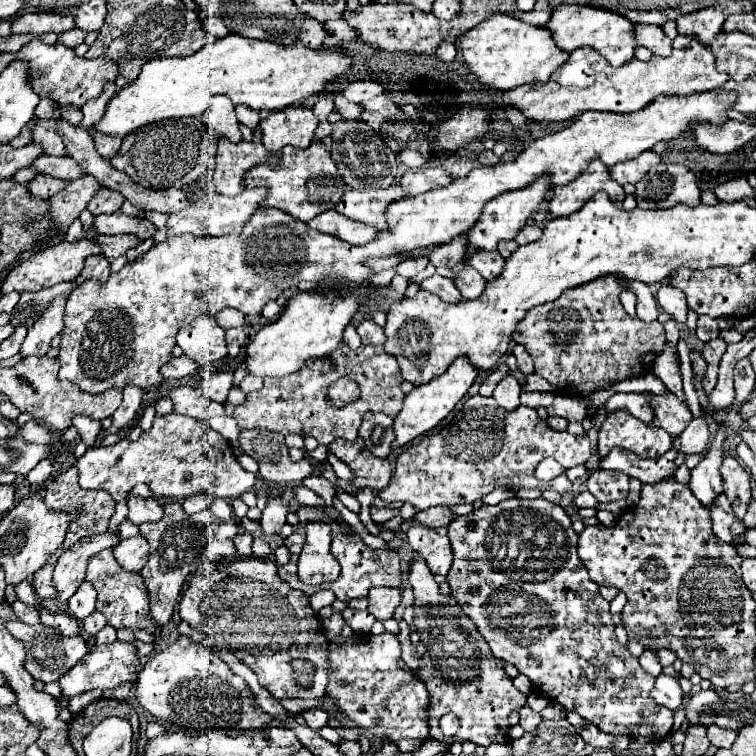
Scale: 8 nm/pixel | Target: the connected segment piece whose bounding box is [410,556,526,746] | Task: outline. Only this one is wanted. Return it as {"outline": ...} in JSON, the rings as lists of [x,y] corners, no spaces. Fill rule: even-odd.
{"outline":[[[420,556],[412,558],[410,584],[412,584],[414,596],[416,596],[414,626],[418,628],[420,640],[426,646],[426,654],[422,656],[422,664],[420,664],[420,676],[424,678],[424,684],[430,692],[430,708],[428,708],[430,736],[440,740],[440,742],[448,742],[448,744],[464,742],[464,740],[470,740],[476,746],[490,746],[494,742],[498,742],[498,744],[508,742],[508,730],[510,730],[508,716],[526,704],[526,696],[512,684],[512,678],[504,672],[504,662],[490,654],[486,640],[480,638],[478,630],[474,630],[474,624],[470,624],[470,618],[466,618],[466,614],[462,614],[462,608],[452,604],[452,596],[444,596],[440,592],[434,576],[430,574],[430,570],[426,566],[426,560],[422,560]],[[448,712],[456,714],[460,720],[460,728],[458,728],[456,736],[452,736],[452,738],[448,738],[440,732],[440,718]]]}

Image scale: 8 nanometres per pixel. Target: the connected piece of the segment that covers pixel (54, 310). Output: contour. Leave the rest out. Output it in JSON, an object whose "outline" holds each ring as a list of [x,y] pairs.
{"outline":[[[68,294],[56,296],[50,306],[46,308],[46,312],[34,322],[32,328],[28,328],[28,336],[22,342],[20,354],[22,356],[30,356],[30,354],[40,354],[44,356],[50,348],[50,340],[54,336],[58,336],[64,328],[64,308],[66,308],[66,300]]]}

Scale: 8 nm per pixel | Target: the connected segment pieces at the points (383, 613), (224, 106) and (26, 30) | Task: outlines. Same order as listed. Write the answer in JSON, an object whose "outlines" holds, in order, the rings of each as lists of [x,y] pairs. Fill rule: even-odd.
{"outlines":[[[[374,586],[370,588],[368,594],[368,612],[374,614],[376,620],[384,622],[394,616],[394,610],[398,608],[402,600],[400,588],[390,588],[390,586]]],[[[216,96],[210,108],[202,114],[202,122],[216,134],[228,138],[230,142],[240,142],[240,130],[238,120],[234,114],[234,104],[226,96]]],[[[28,12],[18,16],[12,22],[12,34],[34,34],[42,36],[48,32],[62,34],[64,30],[74,28],[74,16],[58,12]]]]}

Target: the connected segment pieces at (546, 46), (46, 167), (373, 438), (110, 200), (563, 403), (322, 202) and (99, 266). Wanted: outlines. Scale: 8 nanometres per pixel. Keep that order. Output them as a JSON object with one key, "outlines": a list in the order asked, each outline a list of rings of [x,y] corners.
{"outlines":[[[[494,14],[474,30],[462,34],[460,48],[468,70],[478,78],[478,82],[490,90],[500,92],[512,90],[522,84],[544,84],[550,74],[570,56],[554,46],[554,40],[550,38],[550,32],[546,28],[528,26],[526,22],[514,20],[506,14]]],[[[44,154],[44,158],[34,162],[32,168],[36,168],[40,174],[50,174],[62,180],[78,180],[86,176],[86,172],[70,156],[46,156]]],[[[364,414],[362,426],[360,426],[360,438],[364,440],[366,448],[378,456],[378,458],[388,458],[392,452],[392,442],[394,442],[394,430],[392,430],[394,418],[386,414]]],[[[100,188],[98,194],[94,194],[94,198],[90,200],[90,206],[88,210],[98,216],[98,214],[114,214],[116,210],[120,210],[124,198],[122,194],[118,194],[116,190],[106,190],[106,188]]],[[[556,396],[554,398],[554,404],[548,408],[548,414],[556,414],[556,416],[562,416],[566,418],[568,422],[582,422],[584,418],[590,418],[590,412],[588,412],[588,406],[578,400],[578,398],[570,398],[570,396]]],[[[312,142],[304,150],[294,148],[294,146],[282,148],[280,164],[276,168],[270,164],[254,166],[252,170],[246,172],[244,186],[246,188],[254,188],[254,186],[268,188],[268,194],[260,202],[260,206],[286,210],[288,214],[292,214],[294,218],[298,218],[302,222],[310,222],[316,214],[332,210],[336,206],[338,198],[342,198],[342,194],[346,192],[346,184],[338,176],[336,164],[332,162],[332,158],[322,142]]],[[[104,254],[98,256],[88,256],[82,268],[80,278],[82,280],[90,280],[90,278],[98,278],[100,282],[106,282],[110,276],[110,262],[104,258]]]]}

